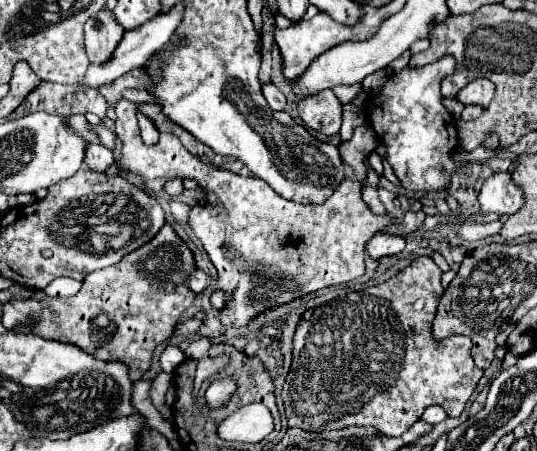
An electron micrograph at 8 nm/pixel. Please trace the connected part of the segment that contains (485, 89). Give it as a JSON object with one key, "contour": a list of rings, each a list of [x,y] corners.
{"contour":[[[474,79],[470,81],[464,89],[460,89],[460,93],[456,95],[458,101],[462,101],[464,105],[470,105],[470,103],[476,103],[476,105],[482,105],[486,107],[490,101],[492,101],[492,93],[494,93],[494,85],[488,81],[488,79]]]}

